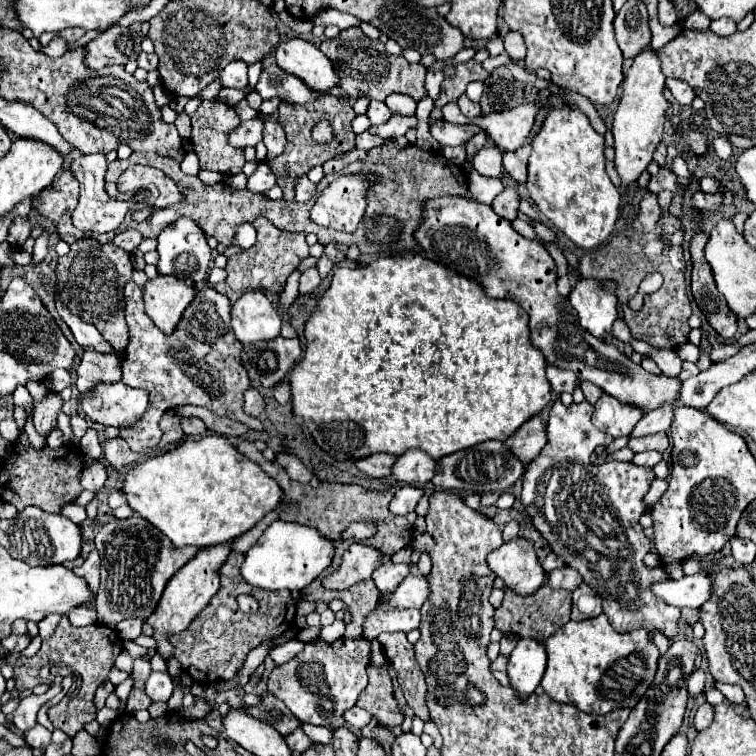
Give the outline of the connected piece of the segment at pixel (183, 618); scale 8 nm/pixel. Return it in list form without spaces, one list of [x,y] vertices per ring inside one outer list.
[[[229,543],[227,545],[217,545],[217,547],[207,547],[207,549],[199,551],[199,555],[193,561],[189,561],[181,571],[177,571],[177,575],[173,575],[173,579],[167,583],[167,587],[163,591],[163,597],[161,597],[161,603],[157,605],[153,615],[149,615],[149,619],[147,619],[149,627],[153,627],[153,637],[157,641],[157,651],[165,661],[173,657],[173,645],[171,645],[169,637],[181,633],[197,617],[197,613],[209,603],[209,599],[217,593],[217,589],[219,589],[219,569],[225,563],[229,553],[231,553]]]

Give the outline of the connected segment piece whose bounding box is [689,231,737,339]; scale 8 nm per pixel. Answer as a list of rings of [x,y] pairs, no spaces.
[[[695,231],[689,251],[693,261],[693,273],[691,273],[691,291],[695,297],[695,303],[705,313],[709,325],[725,339],[731,339],[737,331],[737,317],[729,311],[723,295],[717,291],[713,283],[713,271],[709,269],[707,259],[703,257],[703,247],[707,243],[707,235],[703,231]]]

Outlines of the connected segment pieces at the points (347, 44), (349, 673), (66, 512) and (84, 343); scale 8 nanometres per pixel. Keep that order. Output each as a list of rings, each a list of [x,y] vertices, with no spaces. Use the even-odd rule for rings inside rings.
[[[359,27],[343,29],[335,39],[323,39],[319,49],[333,61],[333,71],[337,71],[339,87],[347,97],[369,97],[385,101],[391,93],[405,93],[415,101],[421,101],[427,95],[427,67],[421,63],[409,63],[403,55],[389,55],[379,39],[367,37]]]
[[[341,637],[335,643],[325,643],[315,639],[295,655],[289,663],[277,665],[269,675],[269,693],[281,699],[289,711],[311,725],[333,725],[341,715],[351,709],[359,693],[367,685],[367,665],[369,665],[369,641]]]
[[[75,503],[64,504],[60,514],[71,519],[77,525],[81,524],[87,518],[85,507],[81,507]]]
[[[53,291],[55,295],[55,301],[57,301],[57,313],[61,315],[61,319],[69,325],[75,341],[81,345],[81,347],[93,347],[93,351],[105,351],[105,353],[113,353],[119,357],[119,361],[123,359],[123,351],[115,351],[103,337],[101,333],[93,327],[93,325],[87,325],[87,323],[81,323],[79,317],[73,317],[73,313],[69,309],[63,307],[61,299],[59,299],[59,293]]]

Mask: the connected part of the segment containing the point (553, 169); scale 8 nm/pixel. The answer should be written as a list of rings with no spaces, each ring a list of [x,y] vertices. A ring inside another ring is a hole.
[[[561,107],[553,109],[541,131],[533,137],[533,151],[529,157],[529,177],[527,177],[527,191],[529,197],[535,201],[539,211],[559,229],[563,231],[577,247],[581,249],[595,249],[607,241],[607,237],[615,231],[615,223],[619,219],[619,203],[621,195],[619,189],[611,183],[609,175],[605,173],[605,139],[599,135],[589,119],[575,107]]]

